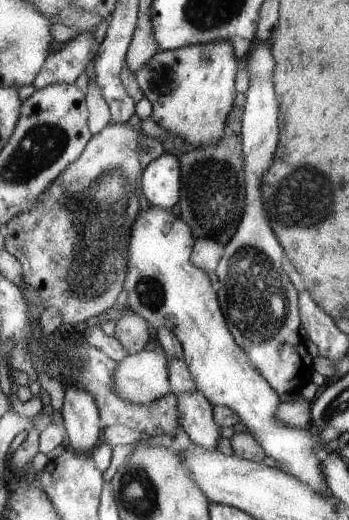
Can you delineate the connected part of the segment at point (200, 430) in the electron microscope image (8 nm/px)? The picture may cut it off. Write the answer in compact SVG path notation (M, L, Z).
M197 389L176 394L180 410L180 426L193 444L205 447L205 450L217 450L220 439L219 425L213 418L210 400Z

